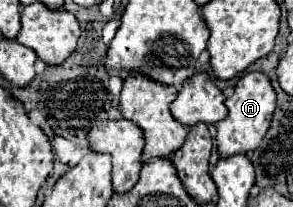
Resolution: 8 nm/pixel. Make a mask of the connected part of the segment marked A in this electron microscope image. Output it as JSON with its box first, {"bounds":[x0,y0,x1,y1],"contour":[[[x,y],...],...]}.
{"bounds":[214,72,276,158],"contour":[[[262,72],[244,74],[234,86],[234,94],[226,100],[228,116],[214,124],[216,126],[218,156],[228,158],[232,154],[248,154],[248,152],[252,152],[260,144],[268,124],[272,122],[274,106],[276,106],[276,92],[274,92],[274,88],[270,84],[270,78],[266,74],[262,74]]]}

